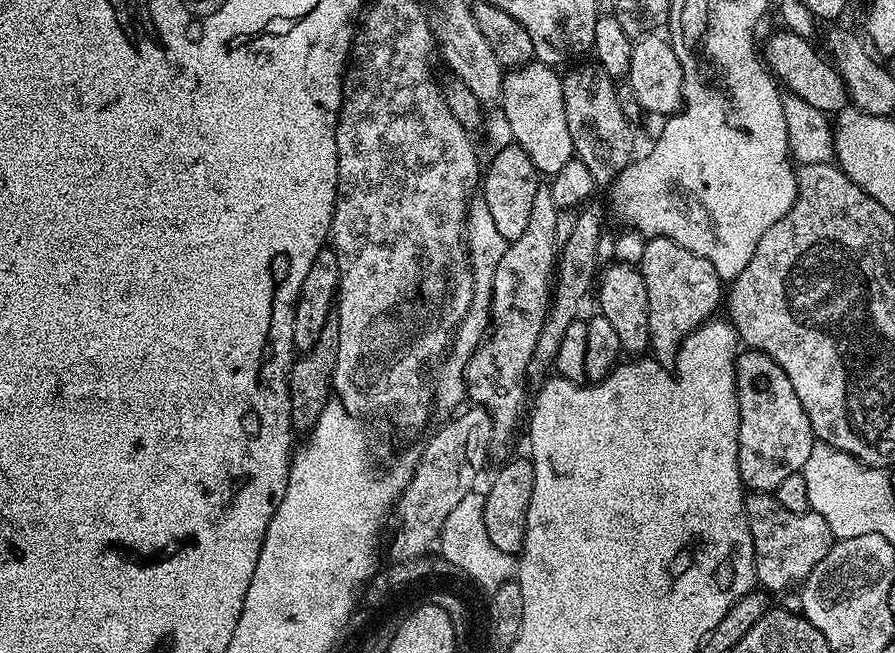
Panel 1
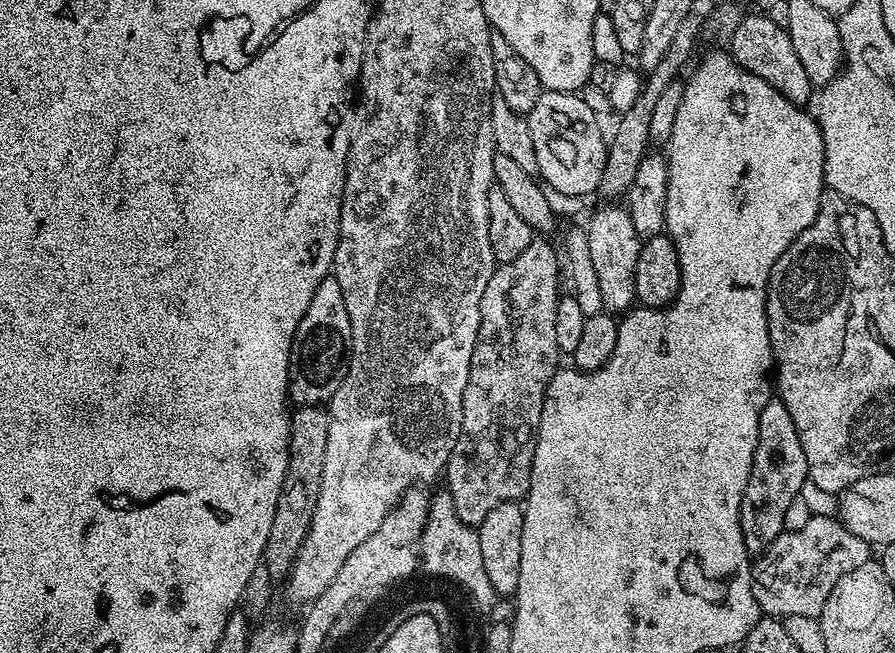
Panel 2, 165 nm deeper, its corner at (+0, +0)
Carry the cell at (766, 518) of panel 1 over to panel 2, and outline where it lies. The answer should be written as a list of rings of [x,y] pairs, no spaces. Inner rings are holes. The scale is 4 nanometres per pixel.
[[[812,516],[810,522],[806,522],[806,526],[802,526],[802,530],[794,530],[793,532],[781,532],[778,538],[774,538],[774,542],[770,542],[770,546],[762,553],[759,553],[758,559],[752,564],[752,598],[758,602],[761,613],[768,618],[783,618],[788,615],[808,615],[819,617],[820,611],[826,606],[826,598],[830,598],[830,590],[834,590],[834,586],[838,584],[838,580],[843,575],[850,574],[852,570],[858,570],[863,563],[870,560],[870,546],[862,538],[858,538],[854,534],[850,534],[846,530],[844,524],[839,519],[832,516]]]

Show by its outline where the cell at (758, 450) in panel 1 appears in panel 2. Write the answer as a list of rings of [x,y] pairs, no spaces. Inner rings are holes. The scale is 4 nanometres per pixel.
[[[769,398],[758,418],[758,446],[754,450],[750,478],[740,503],[742,542],[749,554],[764,552],[784,531],[786,509],[799,497],[807,480],[806,453],[802,451],[802,442],[798,442],[794,418],[790,418],[790,410],[786,410],[779,398]]]

